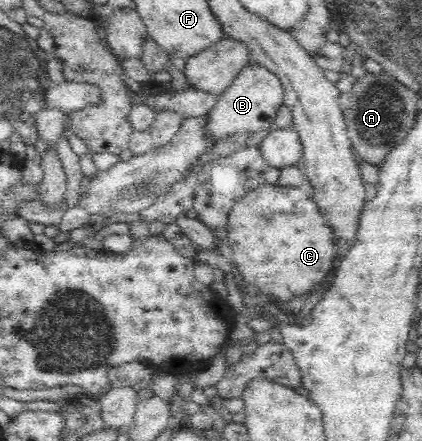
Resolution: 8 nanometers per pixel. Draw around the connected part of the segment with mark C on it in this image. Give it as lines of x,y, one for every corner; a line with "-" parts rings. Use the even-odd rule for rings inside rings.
275,184
248,190
231,209
227,227
241,276
280,303
311,292
335,267
333,237
307,187

